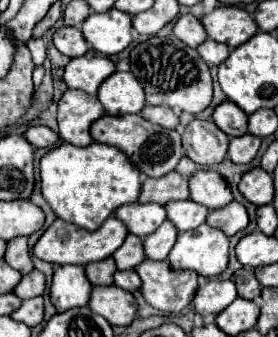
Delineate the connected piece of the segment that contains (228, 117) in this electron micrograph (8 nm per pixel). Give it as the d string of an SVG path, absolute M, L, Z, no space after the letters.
M231 100L221 102L213 110L213 122L231 138L243 136L247 132L247 114Z

